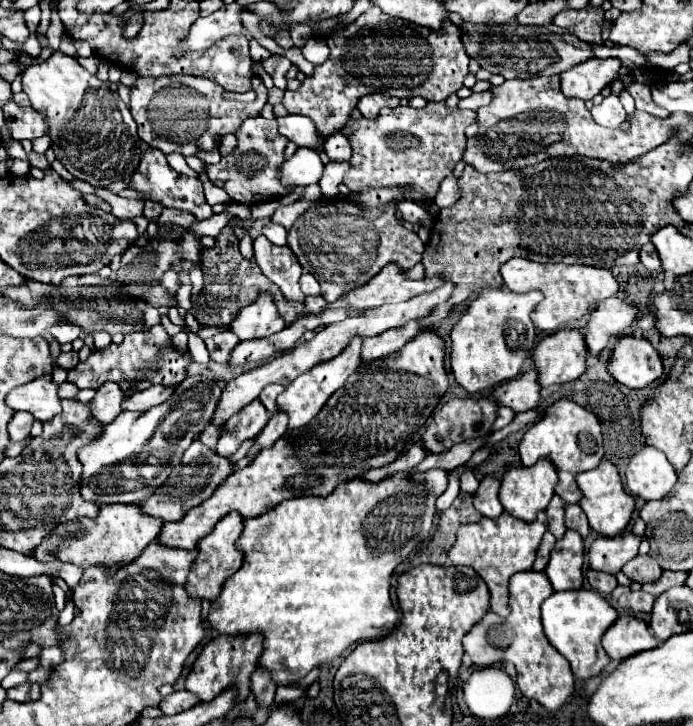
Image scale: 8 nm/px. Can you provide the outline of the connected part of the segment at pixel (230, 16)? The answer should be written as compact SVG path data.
M231 3L231 5L225 5L223 9L211 13L209 17L199 17L191 25L191 29L187 33L187 41L183 41L175 49L175 57L183 57L183 53L209 49L219 39L241 33L243 25L239 21L239 9L241 7L237 3Z

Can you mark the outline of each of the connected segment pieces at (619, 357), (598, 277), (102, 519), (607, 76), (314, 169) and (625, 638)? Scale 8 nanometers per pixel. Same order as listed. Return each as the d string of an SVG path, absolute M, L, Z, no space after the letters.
M625 335L613 347L607 371L629 389L643 389L663 375L663 363L647 339Z
M511 259L501 265L501 275L511 291L525 293L529 289L539 289L545 299L533 309L531 319L541 331L557 331L571 321L587 317L603 299L615 297L619 283L607 269L587 267L587 265L565 265L565 263L535 263L529 259Z
M105 505L105 507L99 509L99 517L93 517L93 519L91 517L79 517L75 521L55 525L55 529L51 529L51 533L43 539L43 543L37 545L35 553L29 553L29 555L35 555L35 559L45 559L45 555L53 555L61 563L69 561L69 563L75 563L75 565L79 565L83 569L103 565L103 567L107 567L107 575L111 575L111 573L115 573L115 569L119 565L135 561L139 557L139 553L143 553L143 549L153 539L157 539L157 535L161 533L161 527L163 527L163 521L143 515L137 505Z
M589 59L585 63L579 63L567 71L563 71L561 77L561 89L567 97L577 97L583 101L591 101L595 95L601 93L601 89L611 83L621 69L619 59Z
M297 149L297 153L283 163L283 169L279 171L279 179L283 181L283 187L295 193L299 187L307 187L311 183L317 183L323 173L323 163L319 159L319 153L315 149Z
M619 615L617 623L603 635L603 649L615 661L625 661L641 651L655 649L657 645L659 641L655 641L645 619L635 615Z

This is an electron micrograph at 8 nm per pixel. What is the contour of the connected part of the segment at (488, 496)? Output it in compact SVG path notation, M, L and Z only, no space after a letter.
M483 477L481 483L479 483L479 489L477 489L477 499L473 501L475 503L475 509L483 515L483 517L489 517L489 519L495 519L503 513L503 505L497 497L499 493L499 479L495 477Z

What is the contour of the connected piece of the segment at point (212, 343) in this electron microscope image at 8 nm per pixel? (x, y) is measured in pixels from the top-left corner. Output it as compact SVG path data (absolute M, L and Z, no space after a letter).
M223 331L223 333L217 333L209 339L205 339L205 345L207 345L207 351L209 351L209 357L217 363L227 363L233 347L239 343L239 339L231 333L231 331Z

